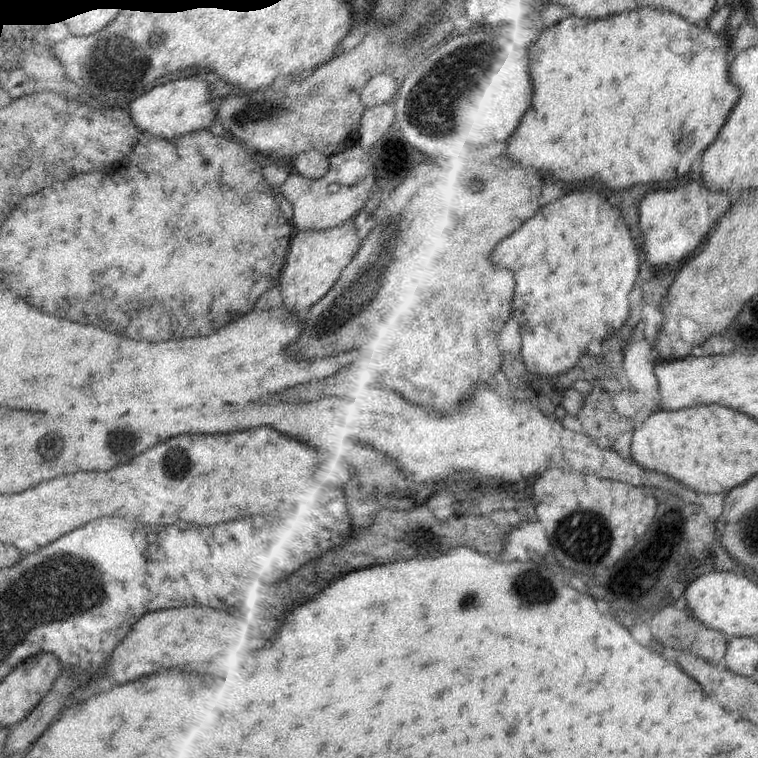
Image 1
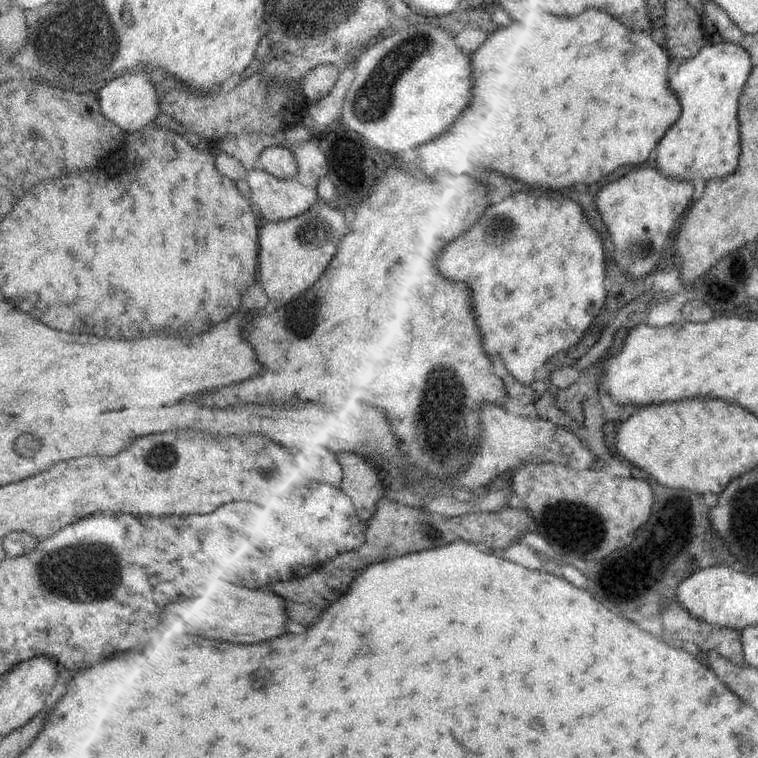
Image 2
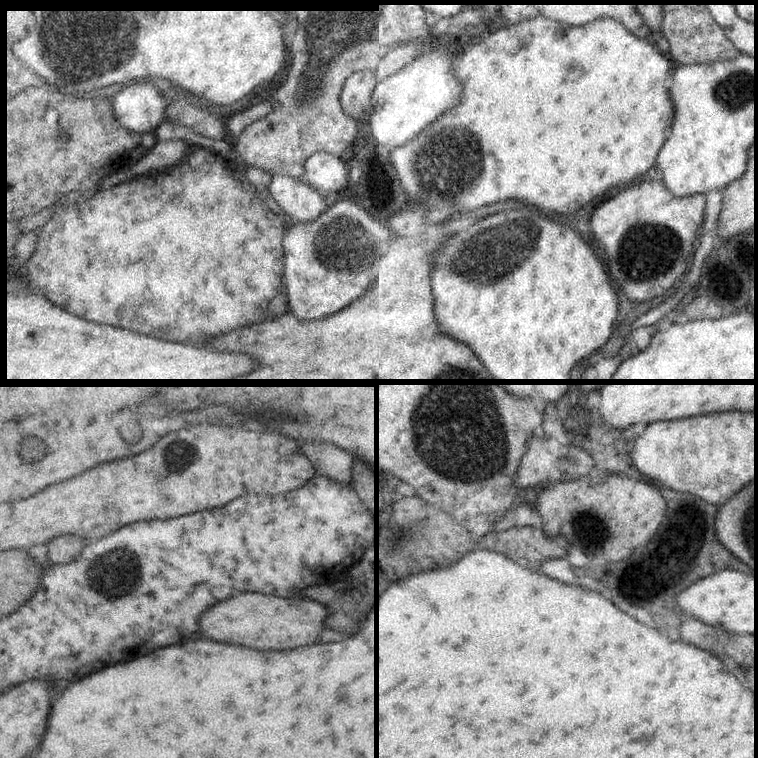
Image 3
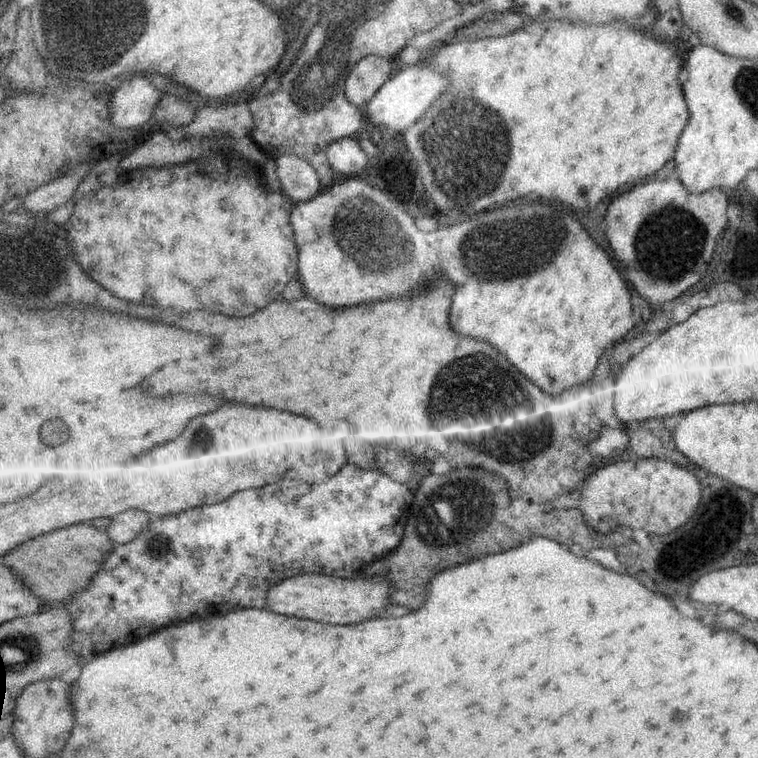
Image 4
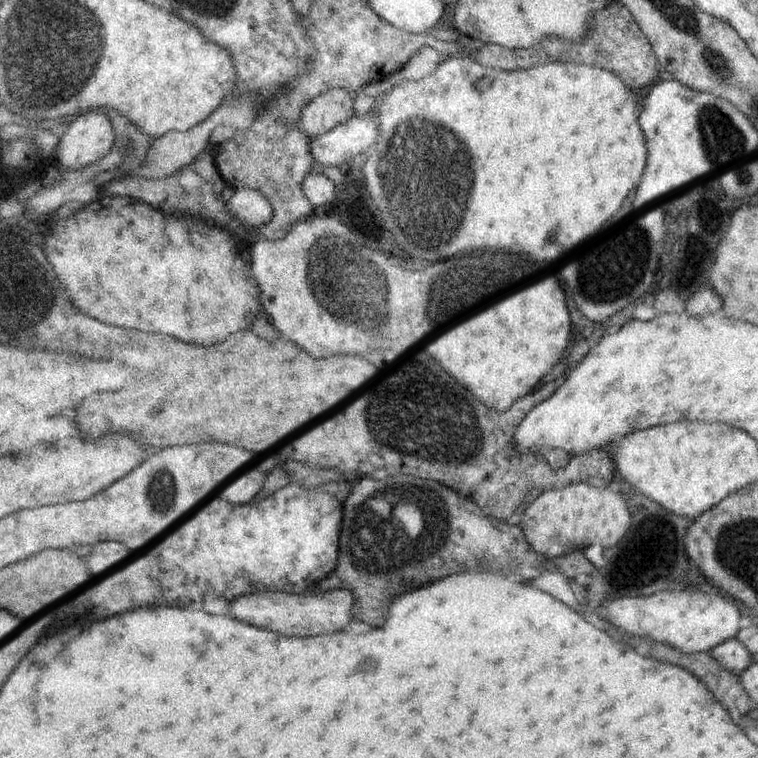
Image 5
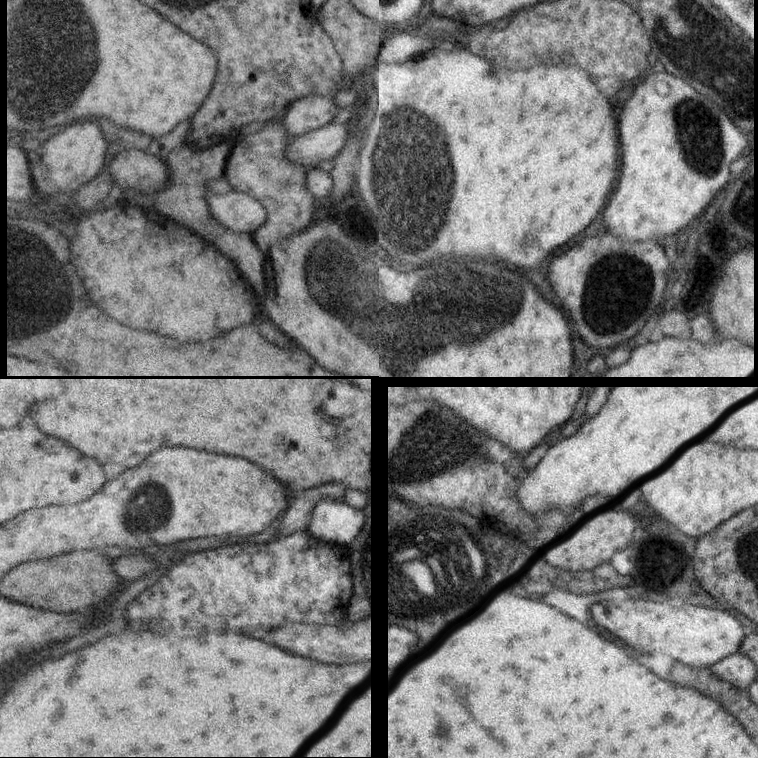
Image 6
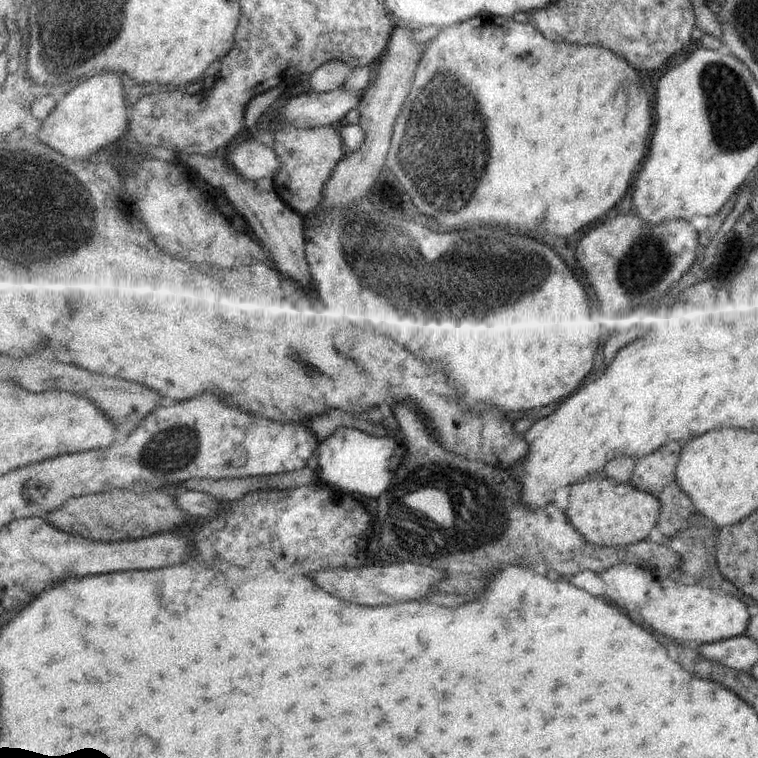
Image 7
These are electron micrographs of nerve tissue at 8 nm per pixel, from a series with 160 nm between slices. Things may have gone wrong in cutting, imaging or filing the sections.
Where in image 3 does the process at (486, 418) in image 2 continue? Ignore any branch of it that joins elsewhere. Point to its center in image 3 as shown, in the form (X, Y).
(547, 460)

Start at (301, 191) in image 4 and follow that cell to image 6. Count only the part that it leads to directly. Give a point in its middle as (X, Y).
(241, 213)

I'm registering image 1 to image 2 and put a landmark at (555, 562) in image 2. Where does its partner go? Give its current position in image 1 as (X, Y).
(562, 577)

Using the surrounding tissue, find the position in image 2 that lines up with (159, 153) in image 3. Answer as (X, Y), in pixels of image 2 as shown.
(133, 155)

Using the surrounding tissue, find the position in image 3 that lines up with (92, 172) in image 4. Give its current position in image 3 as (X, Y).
(78, 195)

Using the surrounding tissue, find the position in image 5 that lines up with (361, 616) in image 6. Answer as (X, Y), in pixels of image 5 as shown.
(344, 593)

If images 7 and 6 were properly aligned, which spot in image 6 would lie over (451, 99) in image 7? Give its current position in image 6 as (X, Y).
(404, 145)

